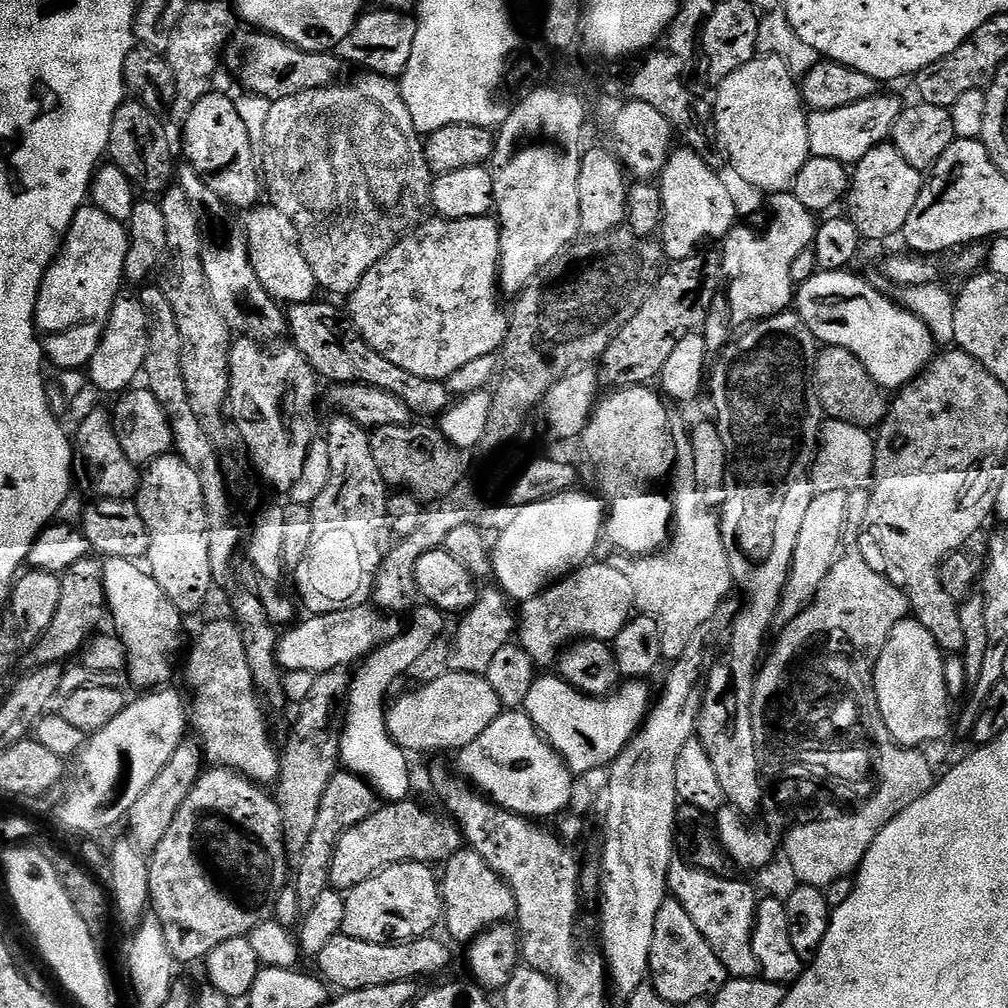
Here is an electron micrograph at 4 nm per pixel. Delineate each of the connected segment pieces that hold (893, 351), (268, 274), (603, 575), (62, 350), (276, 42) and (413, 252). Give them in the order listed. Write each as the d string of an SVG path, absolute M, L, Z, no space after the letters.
M852 270L842 272L817 271L815 276L799 285L794 292L794 311L805 326L807 335L821 340L821 345L830 348L850 350L854 358L866 366L866 370L874 378L881 389L899 390L906 384L911 384L934 359L934 341L932 332L918 317L905 307L898 308L894 301L887 300L880 292L875 292L866 281L855 276Z
M260 206L251 213L248 220L249 232L246 232L246 245L248 247L248 259L252 261L254 274L258 276L258 282L264 289L272 295L272 299L277 302L289 304L305 304L308 300L316 300L318 294L318 285L314 278L314 272L306 262L304 252L300 249L301 233L294 230L294 222L290 218L273 206Z
M589 562L568 573L518 608L518 643L536 666L553 665L558 653L575 641L611 642L634 616L632 587L619 567Z
M85 206L77 210L74 214L74 222L68 227L68 235L63 244L60 245L60 250L56 254L55 260L52 261L50 267L46 270L46 274L40 283L40 293L36 299L36 327L44 337L42 340L42 347L45 357L49 361L53 360L57 364L57 369L63 370L66 368L79 368L83 369L88 363L88 359L94 354L94 350L98 350L98 342L102 338L104 328L108 324L108 315L114 306L117 296L121 295L122 281L124 280L124 255L128 253L128 229L121 221L110 218L110 214L102 214L102 210Z
M252 30L248 34L236 44L236 52L240 55L240 84L256 96L265 96L265 101L290 98L306 90L333 87L339 81L336 79L340 71L345 71L346 65L335 51L306 53L267 32Z
M491 215L479 216L478 218L466 218L465 220L442 220L439 218L432 218L432 221L427 224L427 222L421 223L419 226L412 229L411 232L401 236L398 243L380 259L377 264L370 266L370 270L365 274L365 276L358 282L358 286L351 292L347 297L348 300L348 312L346 308L346 316L350 321L351 327L359 334L364 341L368 343L370 347L373 348L378 354L382 354L382 358L386 358L390 362L394 362L394 366L402 366L402 370L410 370L410 374L418 374L418 378L426 378L427 380L442 380L447 381L450 374L454 374L454 370L460 370L462 366L466 366L469 362L474 362L474 358L486 358L487 356L492 356L493 354L499 353L504 347L504 335L508 329L508 318L509 313L507 311L500 312L500 300L501 297L498 295L498 267L500 260L500 236L498 224Z

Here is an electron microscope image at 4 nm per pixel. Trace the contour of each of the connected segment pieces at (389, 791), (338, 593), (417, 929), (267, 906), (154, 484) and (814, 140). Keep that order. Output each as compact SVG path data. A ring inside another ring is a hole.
M423 606L411 613L408 629L397 631L391 640L384 641L351 673L346 711L340 729L339 763L355 776L360 776L384 802L409 799L412 788L412 772L408 769L409 757L404 749L392 741L386 721L384 695L399 676L404 676L416 664L416 656L424 656L436 644L444 632L445 613L439 608ZM348 712L348 713L347 713ZM408 759L408 760L407 760Z
M336 414L336 417L333 418L332 421L328 424L328 433L326 433L326 439L328 442L328 449L330 450L330 474L328 475L328 481L326 482L324 488L318 494L316 500L310 506L312 509L312 529L310 530L310 542L306 546L306 554L302 558L302 562L298 565L298 567L294 570L294 576L296 576L296 592L300 595L299 603L302 605L304 603L305 613L315 614L317 616L321 616L322 614L330 614L331 612L341 612L342 610L350 610L351 608L359 608L361 606L367 605L369 600L372 597L372 587L374 586L374 582L376 581L376 572L380 569L380 561L382 559L382 547L380 548L379 540L380 540L380 524L382 528L382 521L385 519L387 510L388 510L388 497L389 493L386 491L386 485L384 479L380 476L380 471L378 470L378 464L374 462L374 454L372 453L372 442L370 439L369 429L364 428L358 423L356 420L351 420L349 416L346 414Z
M395 864L382 870L377 876L366 878L358 886L347 889L344 896L344 925L342 932L350 938L362 942L380 944L398 944L405 940L427 937L432 927L439 925L442 920L442 901L438 876L426 864Z
M212 766L201 771L190 794L186 794L186 802L178 806L170 828L158 846L151 849L148 860L150 908L160 923L173 961L203 961L214 946L230 942L230 938L248 936L260 923L273 919L278 894L286 887L284 879L290 876L288 863L275 795L230 768Z
M175 454L154 458L143 469L134 503L146 529L146 561L153 580L181 614L198 611L214 583L206 541L210 516L204 513L200 475Z
M877 94L862 102L842 106L842 110L812 112L808 116L808 150L812 156L834 158L845 166L855 165L856 161L879 144L885 143L892 135L894 122L902 111L902 103L896 96Z

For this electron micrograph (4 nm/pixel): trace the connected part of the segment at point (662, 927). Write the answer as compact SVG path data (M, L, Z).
M665 898L654 918L652 945L648 947L647 979L656 995L673 1006L687 1006L695 1000L704 1000L725 976L720 959L706 938L702 938L687 911L675 899Z

